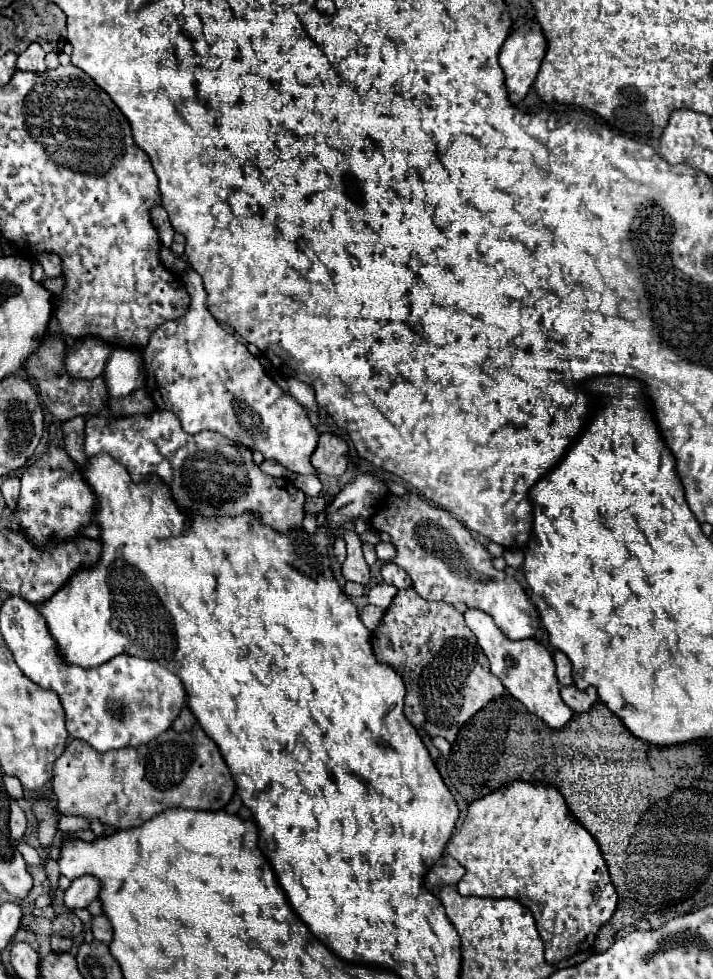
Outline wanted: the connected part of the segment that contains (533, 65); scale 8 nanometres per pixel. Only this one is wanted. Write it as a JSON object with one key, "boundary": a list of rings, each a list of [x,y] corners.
{"boundary":[[[527,21],[525,25],[517,27],[503,43],[499,65],[505,73],[505,87],[513,105],[527,97],[545,49],[547,41],[537,21]]]}

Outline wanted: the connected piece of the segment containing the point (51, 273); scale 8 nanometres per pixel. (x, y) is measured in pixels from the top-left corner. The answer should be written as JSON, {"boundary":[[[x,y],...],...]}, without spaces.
{"boundary":[[[53,253],[37,255],[37,261],[43,265],[43,269],[45,269],[45,275],[47,275],[47,277],[61,277],[63,267],[61,267],[61,259],[59,259],[57,255],[53,255]]]}

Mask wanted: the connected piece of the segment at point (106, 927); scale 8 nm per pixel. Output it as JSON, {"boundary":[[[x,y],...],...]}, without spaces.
{"boundary":[[[99,915],[99,917],[93,917],[93,923],[91,923],[91,931],[93,931],[93,937],[101,943],[111,943],[111,937],[113,937],[113,929],[111,929],[111,923],[107,921],[105,915]]]}

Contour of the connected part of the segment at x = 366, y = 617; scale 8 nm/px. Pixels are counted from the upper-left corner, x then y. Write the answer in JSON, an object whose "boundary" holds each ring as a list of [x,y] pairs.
{"boundary":[[[367,605],[367,607],[361,611],[361,621],[365,623],[365,627],[367,627],[369,631],[373,631],[373,629],[379,625],[379,621],[383,619],[383,613],[385,613],[385,609],[375,607],[375,605]]]}

